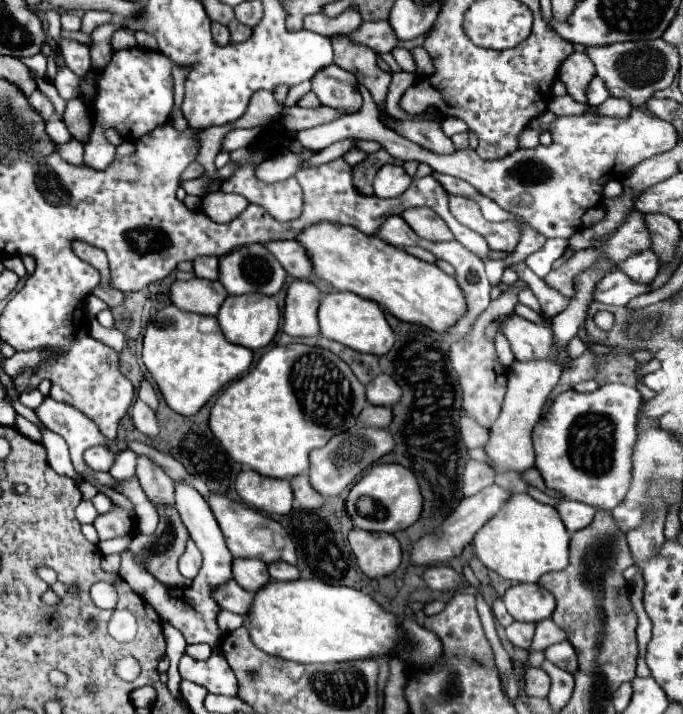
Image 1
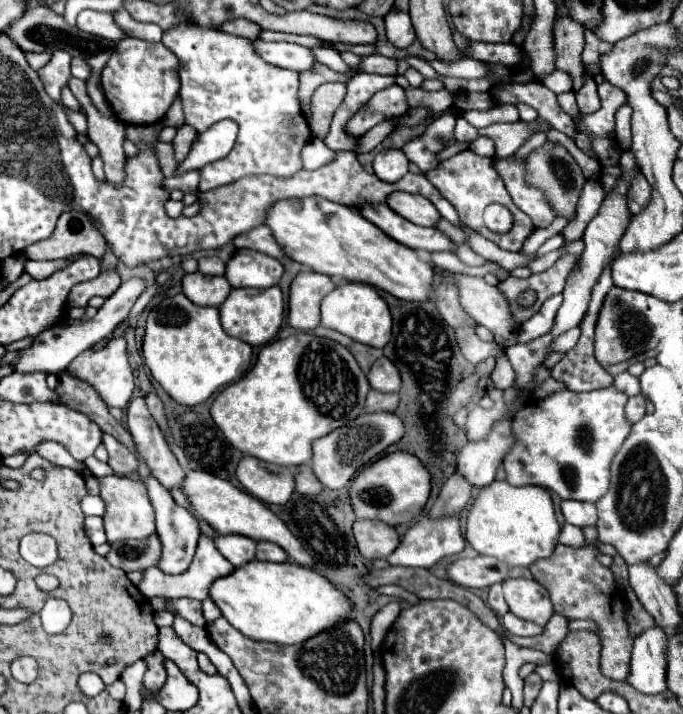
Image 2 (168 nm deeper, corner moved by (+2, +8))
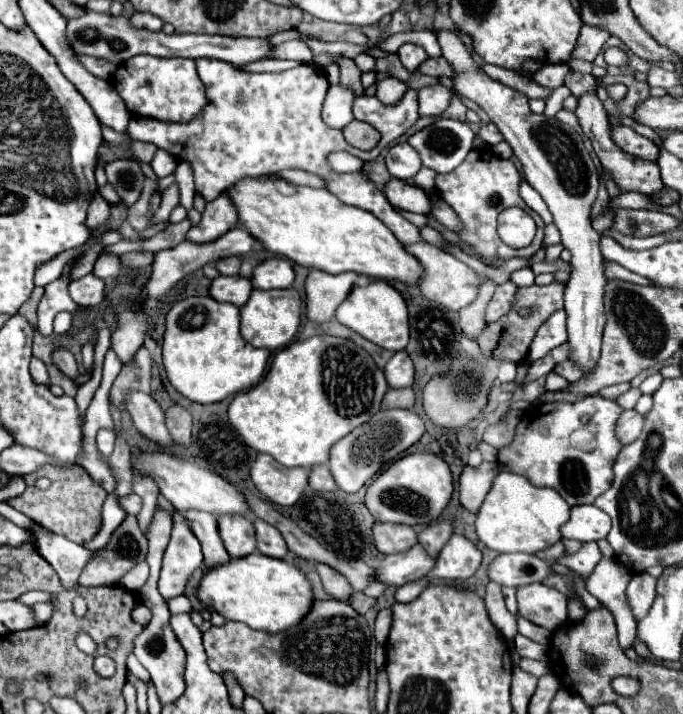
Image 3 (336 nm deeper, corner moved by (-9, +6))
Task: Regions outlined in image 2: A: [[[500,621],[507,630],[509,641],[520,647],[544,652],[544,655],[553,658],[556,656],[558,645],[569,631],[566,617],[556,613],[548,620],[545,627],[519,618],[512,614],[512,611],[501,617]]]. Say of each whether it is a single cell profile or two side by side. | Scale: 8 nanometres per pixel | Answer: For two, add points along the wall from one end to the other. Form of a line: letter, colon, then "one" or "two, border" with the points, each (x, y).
A: two, border (543, 627), (542, 631), (536, 635), (519, 636), (511, 634), (508, 636)

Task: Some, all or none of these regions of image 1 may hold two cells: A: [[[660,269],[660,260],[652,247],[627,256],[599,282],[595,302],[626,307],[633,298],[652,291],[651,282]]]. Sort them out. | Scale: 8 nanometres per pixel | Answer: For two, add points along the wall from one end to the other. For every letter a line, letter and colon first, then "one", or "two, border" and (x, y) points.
A: two, border (616, 268), (621, 269), (634, 280), (650, 284)

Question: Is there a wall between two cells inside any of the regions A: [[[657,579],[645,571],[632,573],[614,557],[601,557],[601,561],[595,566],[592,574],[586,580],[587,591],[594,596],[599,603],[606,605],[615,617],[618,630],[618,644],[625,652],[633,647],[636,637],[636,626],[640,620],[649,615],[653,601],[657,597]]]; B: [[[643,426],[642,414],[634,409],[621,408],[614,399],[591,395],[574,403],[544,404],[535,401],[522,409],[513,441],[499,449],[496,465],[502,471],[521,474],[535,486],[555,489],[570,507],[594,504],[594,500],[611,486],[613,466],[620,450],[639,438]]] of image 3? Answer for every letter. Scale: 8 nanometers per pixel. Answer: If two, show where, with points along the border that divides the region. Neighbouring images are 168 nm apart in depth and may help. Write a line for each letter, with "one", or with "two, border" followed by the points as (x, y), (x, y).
A: two, border (633, 573), (627, 582), (624, 594), (631, 617), (636, 623)
B: two, border (623, 409), (618, 415), (614, 426), (614, 433), (622, 446)

